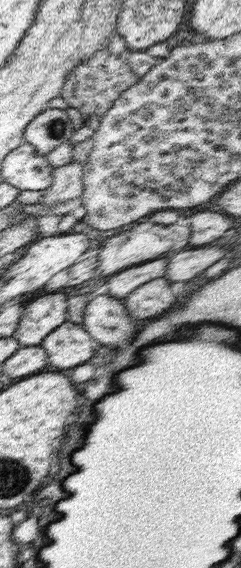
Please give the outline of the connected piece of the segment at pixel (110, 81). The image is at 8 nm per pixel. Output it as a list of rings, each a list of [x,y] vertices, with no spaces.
[[[108,48],[98,50],[90,58],[82,59],[66,76],[61,97],[68,106],[80,111],[85,125],[94,130],[99,128],[102,117],[108,112],[113,102],[130,86],[138,82],[136,73],[130,68],[126,58],[118,58]]]

